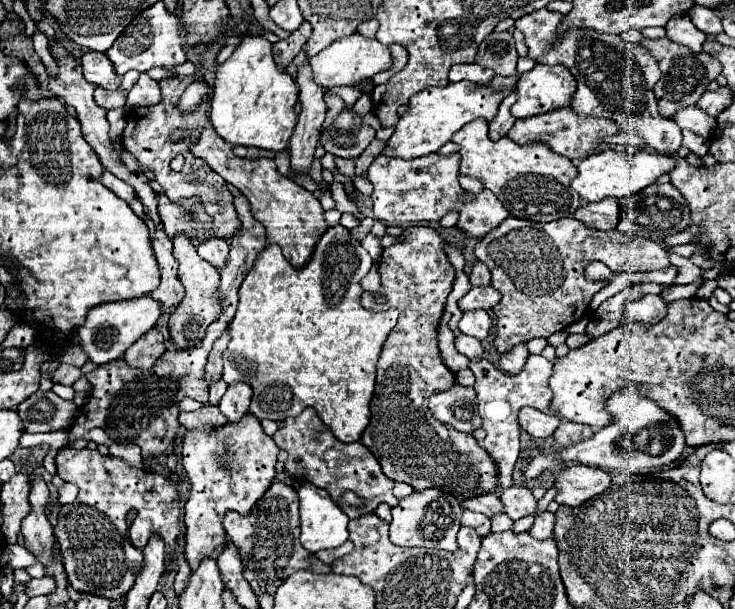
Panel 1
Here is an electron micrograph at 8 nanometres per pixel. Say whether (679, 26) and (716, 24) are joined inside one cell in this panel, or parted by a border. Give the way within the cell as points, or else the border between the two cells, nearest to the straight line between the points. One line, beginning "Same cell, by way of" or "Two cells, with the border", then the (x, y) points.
Two cells, with the border (687, 13), (690, 16), (692, 23), (694, 23), (694, 25), (700, 31), (703, 31), (709, 37)

